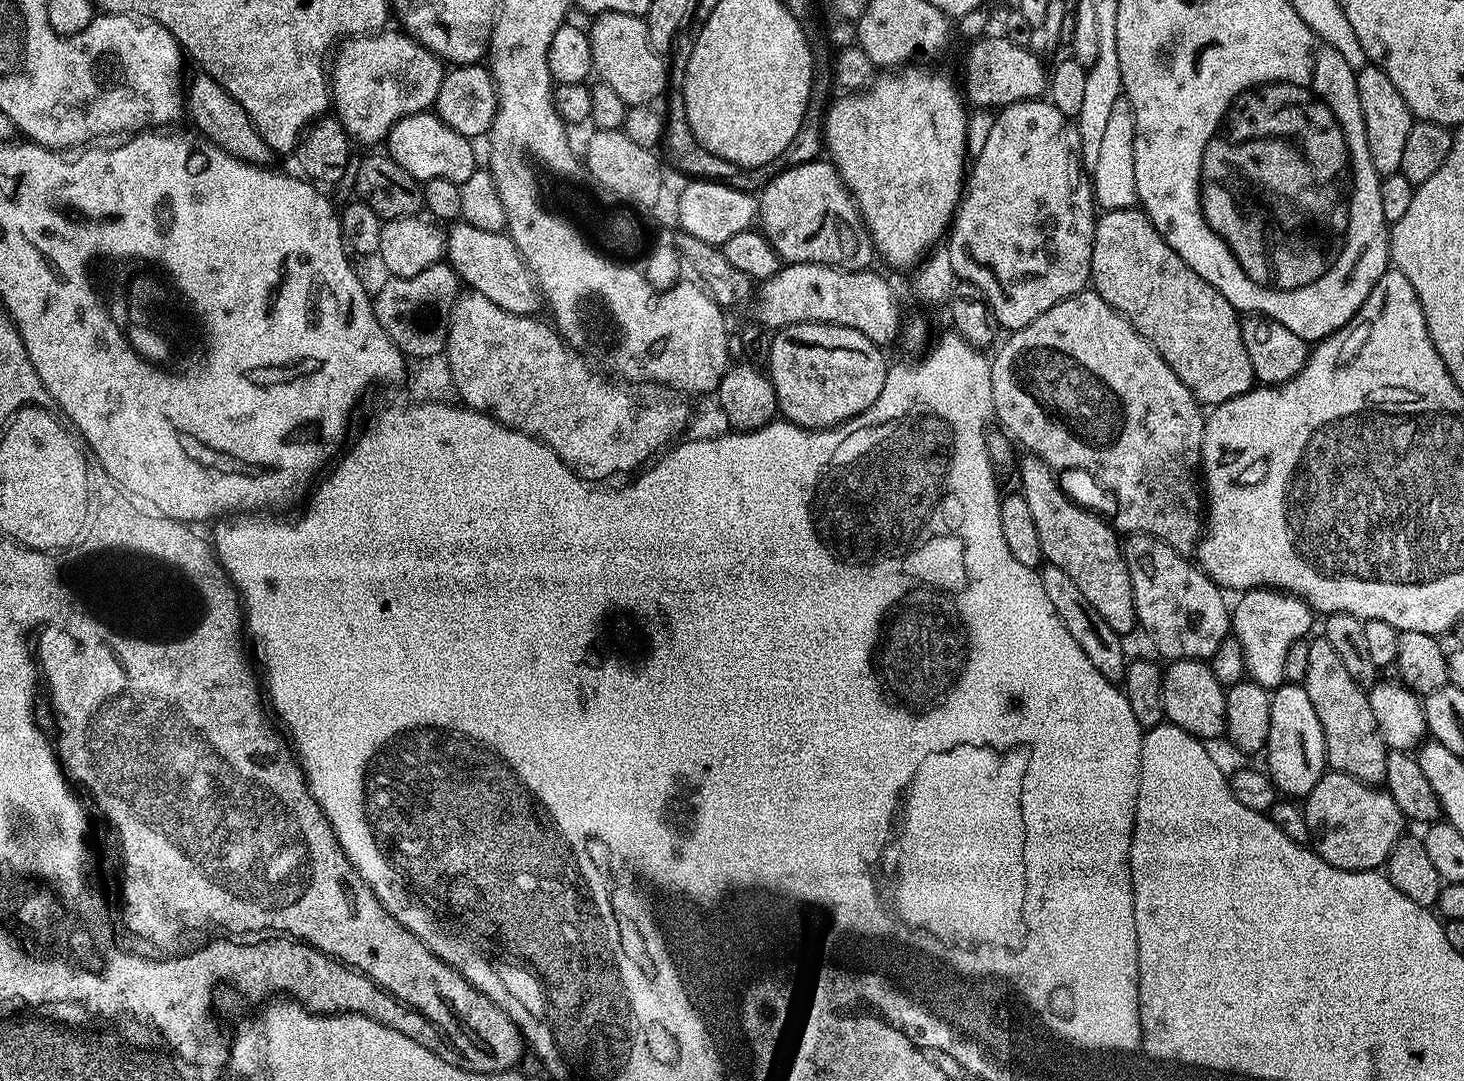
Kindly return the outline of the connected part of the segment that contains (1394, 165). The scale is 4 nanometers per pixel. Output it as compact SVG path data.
M1368 63L1356 72L1356 85L1374 170L1380 173L1381 177L1389 176L1398 172L1402 166L1406 138L1410 135L1414 123L1413 114L1406 106L1402 94L1398 94L1398 86L1394 86L1394 82L1390 82L1390 78L1386 78L1386 74L1376 64Z

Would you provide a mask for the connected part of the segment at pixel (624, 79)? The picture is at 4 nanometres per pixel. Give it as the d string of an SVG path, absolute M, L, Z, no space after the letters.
M602 12L588 32L592 67L603 84L611 86L628 105L652 104L655 96L666 92L666 64L650 46L647 23L639 16L621 12Z

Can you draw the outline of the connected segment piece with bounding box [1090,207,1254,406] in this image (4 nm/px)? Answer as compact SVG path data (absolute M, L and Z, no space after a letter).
M1139 207L1104 210L1099 213L1092 247L1091 287L1115 312L1125 316L1158 350L1158 354L1182 378L1182 382L1204 406L1215 406L1230 398L1238 398L1254 387L1250 354L1242 346L1241 317L1230 302L1210 282L1206 282L1158 234L1150 218Z

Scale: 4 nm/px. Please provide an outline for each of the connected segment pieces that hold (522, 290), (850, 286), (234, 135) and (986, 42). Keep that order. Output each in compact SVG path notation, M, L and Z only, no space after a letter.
M467 222L453 223L446 232L446 260L471 291L481 292L494 306L502 306L515 316L536 316L539 308L541 311L540 289L507 231L491 232Z
M784 264L778 274L759 285L755 304L755 319L768 330L791 324L837 324L866 334L870 342L887 346L899 337L902 327L896 292L876 270L847 272L828 264Z
M197 74L186 84L186 116L192 119L192 124L201 132L203 139L210 144L216 144L234 158L247 164L268 166L273 163L272 147L258 134L254 122L242 110L242 106L221 84L214 82L214 78Z
M988 34L969 44L972 45L968 48L968 92L966 88L966 96L971 103L972 100L976 103L977 109L999 110L1019 100L1034 100L1045 95L1046 68L1044 72L1039 58L1032 53L1031 47L1018 46L1014 42L1010 42L1003 34L997 34L997 36Z

